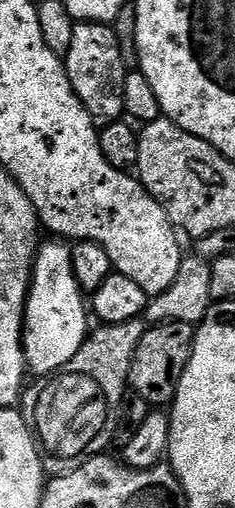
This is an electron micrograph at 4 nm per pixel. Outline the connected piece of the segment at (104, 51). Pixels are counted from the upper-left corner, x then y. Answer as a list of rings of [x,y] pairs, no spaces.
[[[77,22],[68,54],[63,56],[74,93],[97,121],[116,121],[125,114],[124,82],[129,68],[124,67],[124,51],[114,28],[106,23]]]

